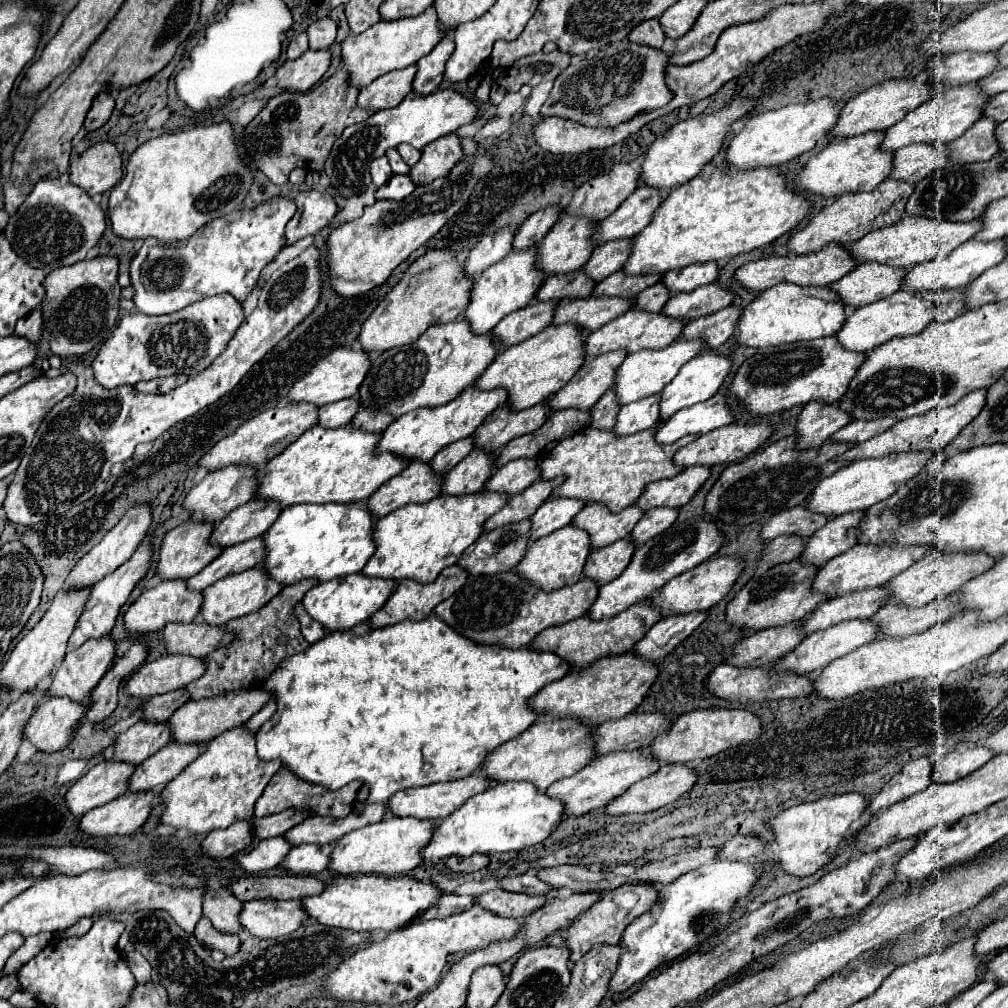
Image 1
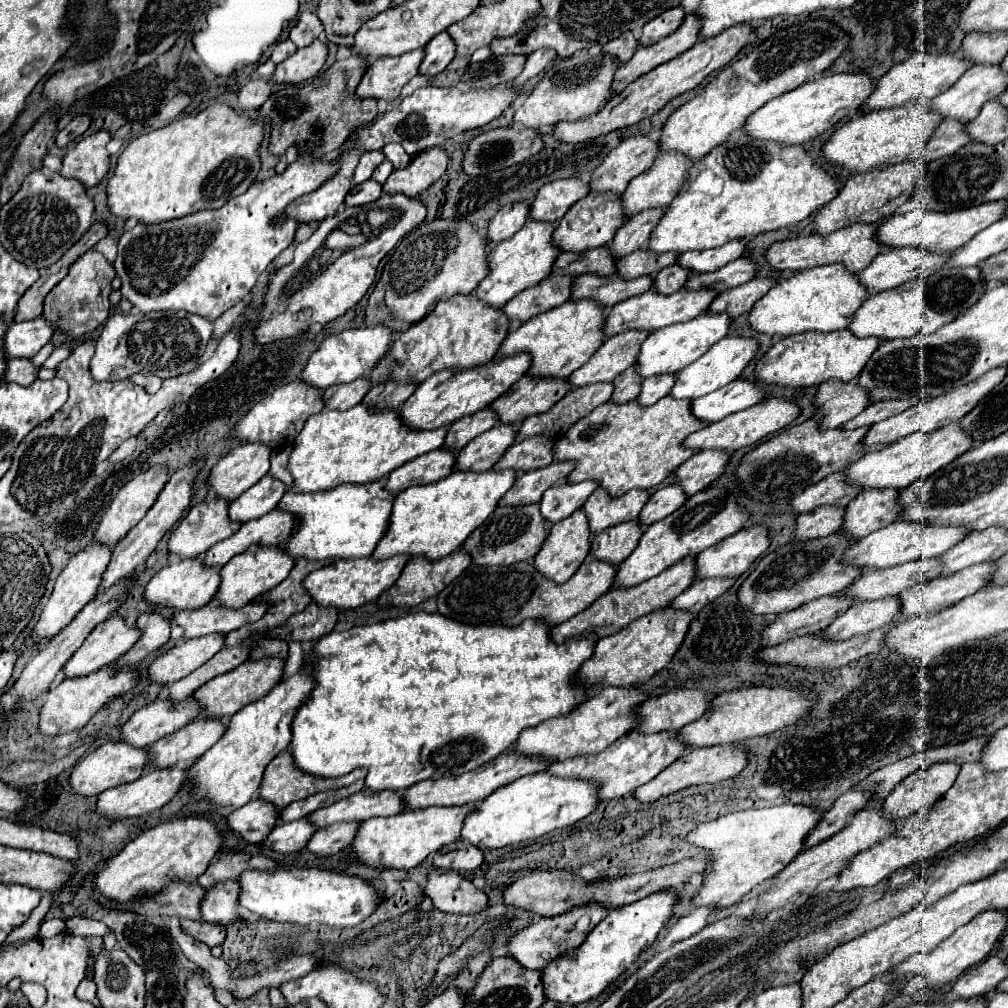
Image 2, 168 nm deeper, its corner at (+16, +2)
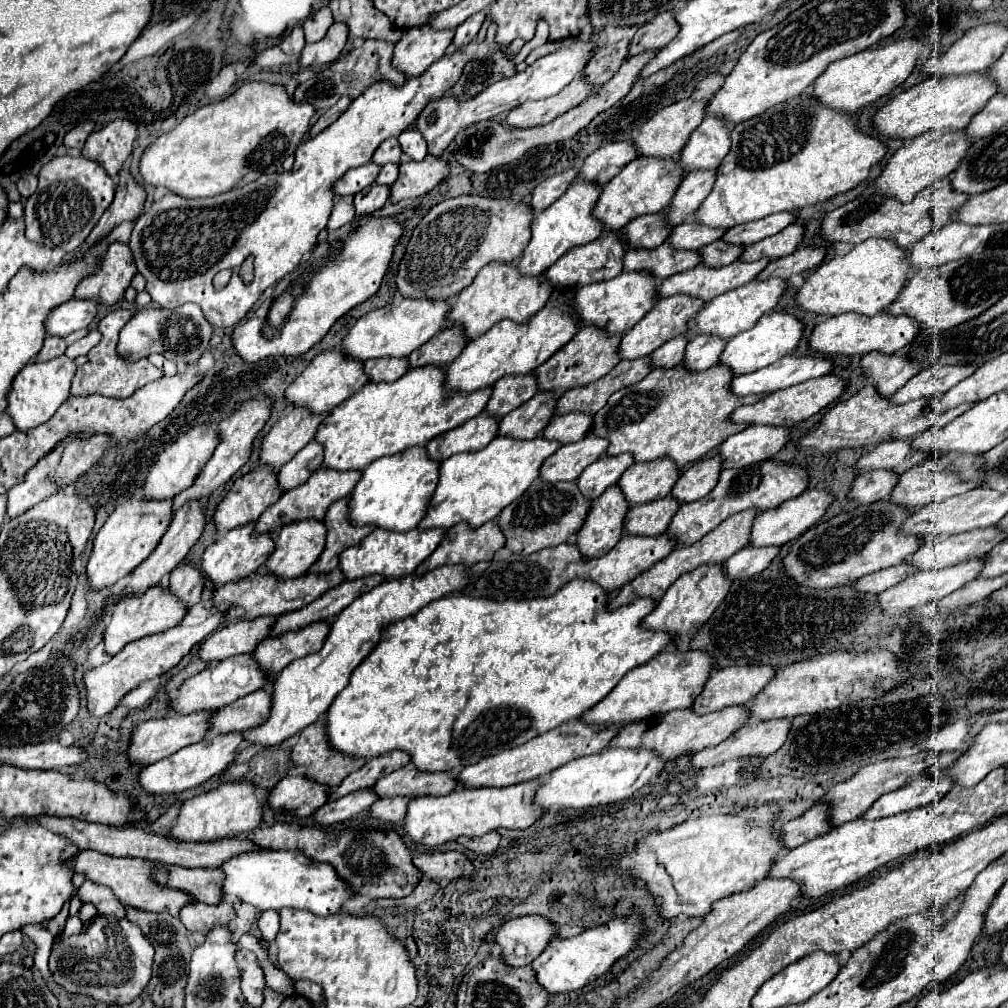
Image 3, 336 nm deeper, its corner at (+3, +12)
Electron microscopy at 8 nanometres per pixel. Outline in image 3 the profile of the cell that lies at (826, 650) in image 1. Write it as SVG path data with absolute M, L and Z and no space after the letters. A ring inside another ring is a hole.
M969 558L965 562L959 562L955 566L949 566L949 568L941 568L941 570L923 570L923 572L917 572L909 578L905 578L903 582L899 582L897 586L885 590L879 594L879 604L885 612L893 614L893 612L903 612L903 610L909 610L909 608L915 608L915 606L923 606L927 602L935 602L935 600L941 600L945 598L947 594L955 592L957 588L961 588L963 584L975 580L979 576L979 572L983 570L983 560L981 558Z

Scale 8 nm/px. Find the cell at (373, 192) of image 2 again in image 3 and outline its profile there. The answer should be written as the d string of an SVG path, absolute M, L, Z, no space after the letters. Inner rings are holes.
M369 186L361 192L355 194L355 216L369 216L373 212L377 212L379 208L385 206L387 198L389 198L389 186Z

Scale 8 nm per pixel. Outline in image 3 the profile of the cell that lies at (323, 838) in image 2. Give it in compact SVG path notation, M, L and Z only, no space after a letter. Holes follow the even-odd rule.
M393 796L393 798L381 798L371 808L369 814L383 820L383 822L399 822L407 814L407 806L413 798L411 796Z

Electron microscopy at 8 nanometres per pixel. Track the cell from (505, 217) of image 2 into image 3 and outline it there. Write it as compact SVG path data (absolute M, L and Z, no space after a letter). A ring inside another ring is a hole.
M567 168L565 172L559 172L555 176L547 178L545 182L541 182L531 194L533 196L529 202L531 208L537 212L537 210L545 210L547 206L551 206L577 180L577 174L579 174L579 168Z

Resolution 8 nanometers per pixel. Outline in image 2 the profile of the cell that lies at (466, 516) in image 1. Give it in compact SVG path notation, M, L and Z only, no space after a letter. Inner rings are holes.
M514 470L502 472L452 472L448 478L428 484L412 486L400 492L394 500L388 528L380 538L376 550L372 552L374 560L386 560L398 554L404 556L424 556L426 560L440 560L450 552L458 550L462 542L474 532L496 508L498 500L514 484Z

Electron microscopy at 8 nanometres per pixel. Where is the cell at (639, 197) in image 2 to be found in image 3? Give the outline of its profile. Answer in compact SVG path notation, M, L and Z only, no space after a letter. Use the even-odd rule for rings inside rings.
M707 116L681 150L679 162L685 172L721 166L731 148L731 130L719 116Z

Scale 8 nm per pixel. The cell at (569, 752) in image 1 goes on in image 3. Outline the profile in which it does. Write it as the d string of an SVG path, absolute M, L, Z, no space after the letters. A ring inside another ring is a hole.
M671 646L671 650L663 650L657 654L657 658L651 658L645 662L645 666L633 668L621 682L601 700L593 710L581 716L585 724L597 724L597 726L611 726L611 724L623 724L623 722L639 722L649 716L665 714L669 710L677 708L691 708L695 698L703 692L707 680L711 678L711 672L717 670L717 660L709 656L703 650L687 650L681 652Z

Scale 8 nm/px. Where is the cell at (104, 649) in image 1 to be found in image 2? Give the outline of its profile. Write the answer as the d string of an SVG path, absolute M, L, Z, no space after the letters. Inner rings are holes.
M112 616L110 620L98 624L84 644L68 658L62 672L66 678L80 678L88 676L108 664L112 664L116 658L120 658L132 644L138 640L140 632L132 626L124 626L122 616Z

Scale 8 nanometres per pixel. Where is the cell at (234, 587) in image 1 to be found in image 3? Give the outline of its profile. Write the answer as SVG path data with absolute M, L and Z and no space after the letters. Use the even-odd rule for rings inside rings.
M301 520L275 534L275 552L265 566L277 576L303 576L325 550L325 520Z

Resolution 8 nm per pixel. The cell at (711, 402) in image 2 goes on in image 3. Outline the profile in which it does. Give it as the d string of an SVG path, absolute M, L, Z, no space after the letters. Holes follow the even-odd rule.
M785 356L783 360L765 366L757 372L737 376L731 384L733 394L769 394L775 390L783 390L795 386L799 382L825 376L833 370L833 362L825 356ZM785 382L785 384L783 384Z

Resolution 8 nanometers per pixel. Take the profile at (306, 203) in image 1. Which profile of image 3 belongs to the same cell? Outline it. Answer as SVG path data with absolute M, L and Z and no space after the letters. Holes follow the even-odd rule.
M367 162L363 166L357 166L353 170L349 170L345 174L345 178L341 178L341 182L337 182L335 186L335 194L339 196L347 196L347 194L357 194L363 188L371 186L379 174L379 166L375 162Z

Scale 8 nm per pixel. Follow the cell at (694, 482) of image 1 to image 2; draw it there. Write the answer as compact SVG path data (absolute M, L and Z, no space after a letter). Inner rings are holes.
M702 450L688 458L684 464L680 464L670 476L674 478L674 484L684 490L686 496L692 496L704 490L722 474L728 458L730 454L722 450Z

